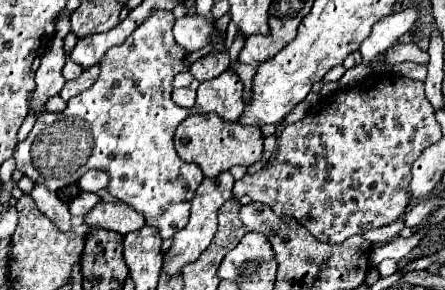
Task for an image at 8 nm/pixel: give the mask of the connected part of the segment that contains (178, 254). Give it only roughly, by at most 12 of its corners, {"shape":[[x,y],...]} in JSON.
{"shape":[[233,176],[205,178],[189,224],[173,236],[167,274],[179,274],[207,250],[217,212],[231,198]]}

